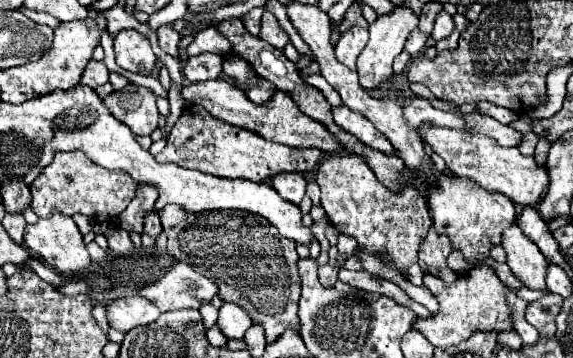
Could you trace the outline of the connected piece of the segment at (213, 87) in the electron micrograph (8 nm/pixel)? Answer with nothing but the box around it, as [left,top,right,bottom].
[183,78,345,154]

